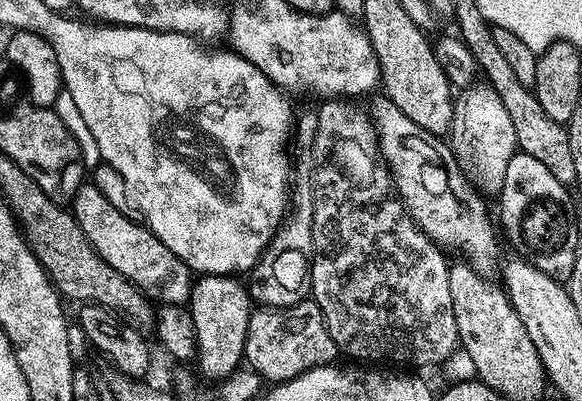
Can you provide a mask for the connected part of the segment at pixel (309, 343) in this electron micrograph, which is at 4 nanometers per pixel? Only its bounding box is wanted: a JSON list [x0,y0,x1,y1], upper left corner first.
[244,301,339,382]

